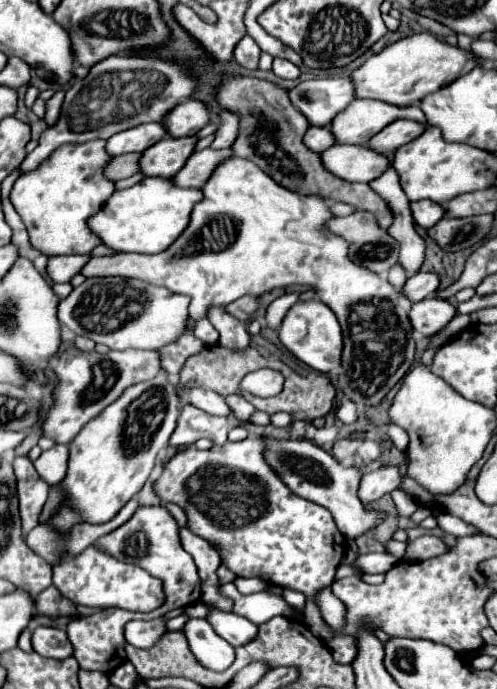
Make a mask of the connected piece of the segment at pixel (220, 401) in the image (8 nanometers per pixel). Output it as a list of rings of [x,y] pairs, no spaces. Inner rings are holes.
[[[182,388],[178,390],[178,396],[182,402],[188,402],[208,414],[216,414],[216,416],[228,416],[230,408],[224,402],[224,398],[212,390],[204,390],[204,388]]]

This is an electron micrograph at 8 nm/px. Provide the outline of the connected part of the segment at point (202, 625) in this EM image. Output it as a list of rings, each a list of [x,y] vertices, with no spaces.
[[[192,618],[184,626],[184,632],[188,634],[192,654],[196,656],[196,660],[202,662],[202,666],[222,672],[234,662],[234,646],[218,636],[208,620]]]

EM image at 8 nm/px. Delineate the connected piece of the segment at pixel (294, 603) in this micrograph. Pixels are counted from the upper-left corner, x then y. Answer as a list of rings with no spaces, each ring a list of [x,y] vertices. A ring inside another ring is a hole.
[[[284,588],[284,590],[282,590],[282,596],[284,596],[284,600],[286,600],[294,610],[298,610],[300,616],[302,616],[302,608],[304,608],[304,594],[300,594],[300,592],[296,592],[296,590],[288,590],[288,588]]]

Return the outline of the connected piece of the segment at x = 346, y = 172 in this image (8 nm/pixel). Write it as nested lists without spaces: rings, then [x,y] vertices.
[[[336,144],[322,152],[324,166],[348,182],[372,182],[390,166],[386,154],[374,152],[368,146]]]

